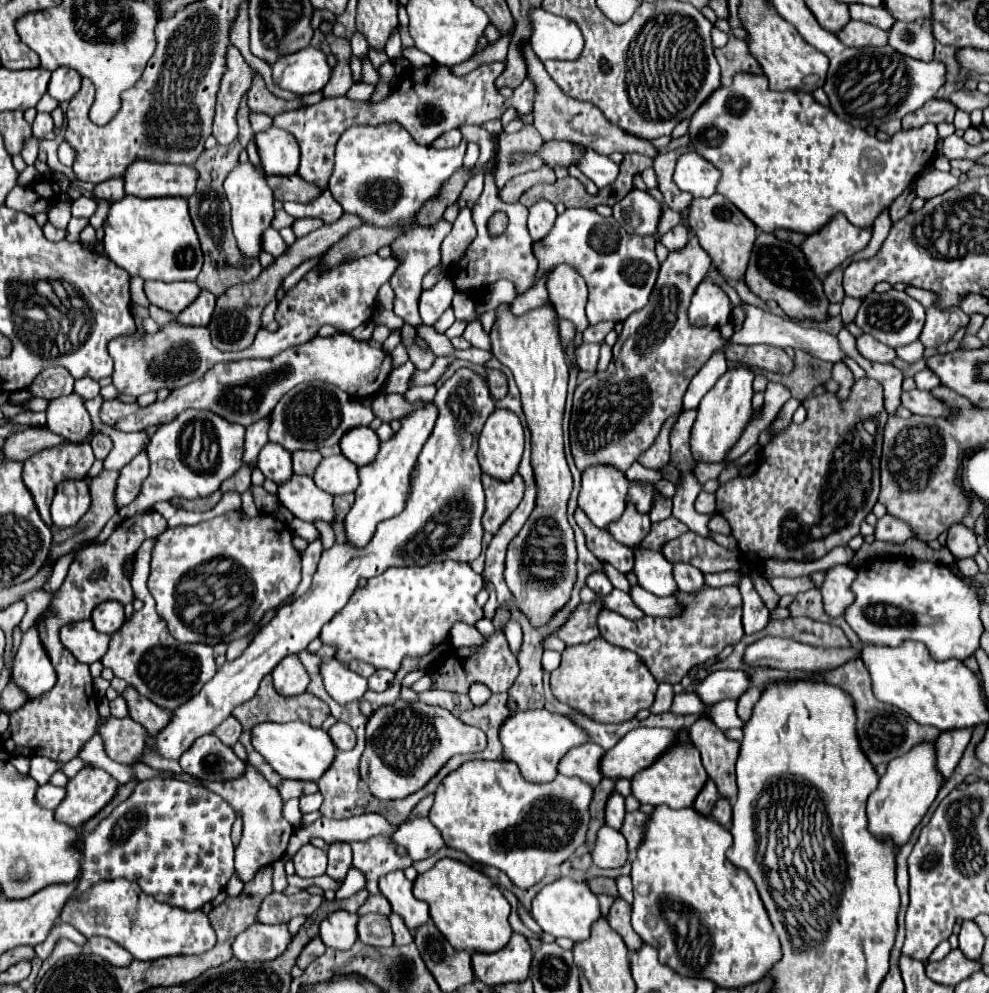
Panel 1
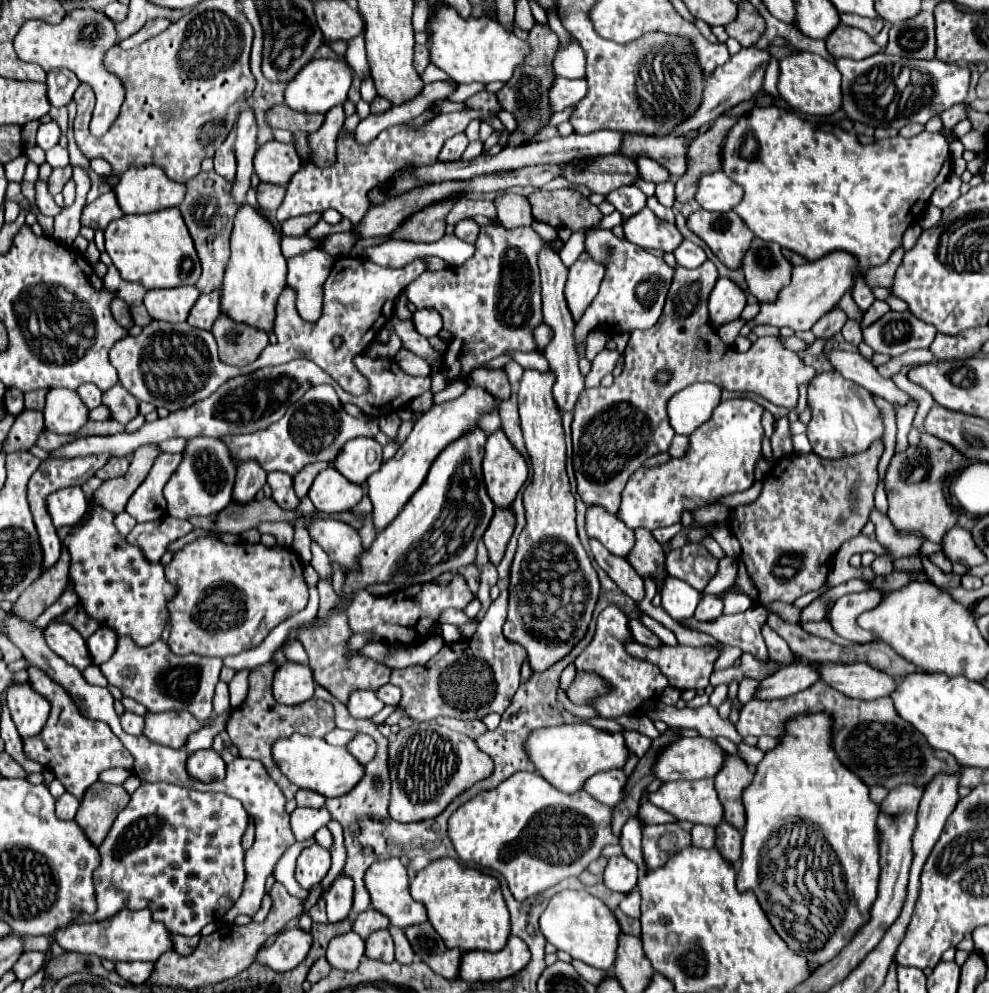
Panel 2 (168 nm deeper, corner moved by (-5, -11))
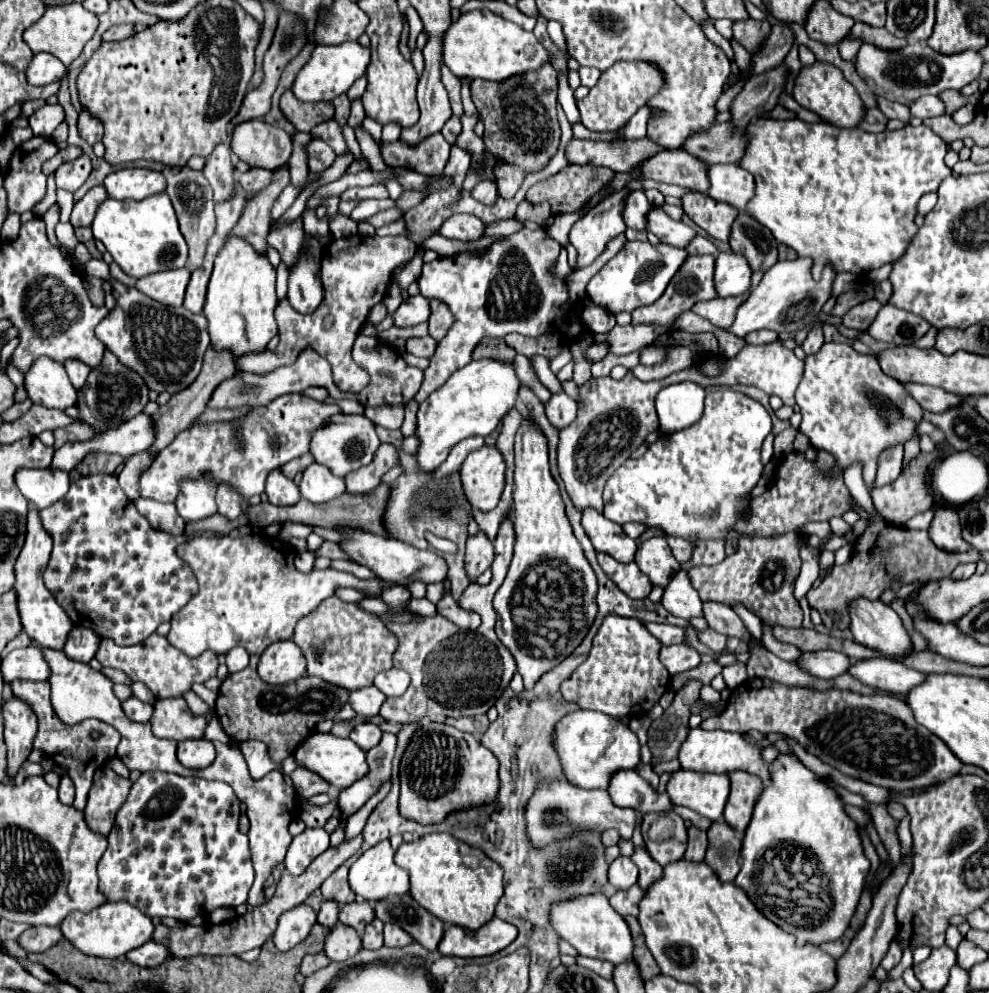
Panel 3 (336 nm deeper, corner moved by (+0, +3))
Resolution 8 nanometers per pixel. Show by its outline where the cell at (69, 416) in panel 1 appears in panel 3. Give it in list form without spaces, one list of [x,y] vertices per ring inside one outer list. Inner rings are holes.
[[[40,357],[24,377],[24,387],[32,403],[58,411],[66,411],[76,405],[78,391],[72,387],[64,365],[58,365],[48,357]]]

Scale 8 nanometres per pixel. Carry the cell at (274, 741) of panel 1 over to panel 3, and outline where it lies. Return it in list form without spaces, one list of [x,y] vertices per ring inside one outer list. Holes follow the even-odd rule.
[[[312,733],[312,737],[306,737],[296,753],[294,759],[300,767],[306,767],[314,773],[318,773],[320,777],[324,777],[330,785],[338,787],[338,789],[346,789],[350,787],[354,781],[362,779],[368,773],[368,765],[366,765],[366,753],[354,745],[352,739],[340,739],[332,733]]]

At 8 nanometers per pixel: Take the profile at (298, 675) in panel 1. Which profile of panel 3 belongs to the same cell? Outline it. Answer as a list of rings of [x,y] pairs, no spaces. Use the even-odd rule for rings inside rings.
[[[294,641],[272,643],[260,657],[258,675],[270,685],[284,685],[306,675],[306,661]]]

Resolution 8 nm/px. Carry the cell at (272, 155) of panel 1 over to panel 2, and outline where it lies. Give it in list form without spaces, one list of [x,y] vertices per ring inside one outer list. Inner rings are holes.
[[[269,141],[255,151],[253,157],[255,173],[263,183],[287,185],[289,179],[299,171],[301,161],[293,145]]]

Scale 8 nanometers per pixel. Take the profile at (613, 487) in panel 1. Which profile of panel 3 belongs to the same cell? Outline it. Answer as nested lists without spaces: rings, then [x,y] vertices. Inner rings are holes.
[[[584,509],[582,527],[588,533],[596,551],[608,553],[622,563],[634,559],[636,541],[630,539],[616,521],[608,521],[602,513],[596,513],[596,509]]]

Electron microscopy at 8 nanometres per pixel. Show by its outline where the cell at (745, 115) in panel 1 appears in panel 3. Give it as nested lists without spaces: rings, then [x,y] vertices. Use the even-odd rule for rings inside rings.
[[[764,117],[752,119],[748,129],[752,129],[752,137],[748,137],[744,161],[738,161],[738,165],[754,175],[756,193],[752,201],[748,201],[746,211],[768,227],[776,241],[792,247],[798,257],[812,257],[812,275],[816,279],[828,261],[838,273],[852,271],[856,275],[894,263],[918,231],[914,225],[918,199],[928,191],[936,191],[940,183],[952,175],[952,169],[944,163],[948,145],[926,125],[868,133],[858,127],[840,129],[830,123],[812,127],[797,117],[784,121]]]

